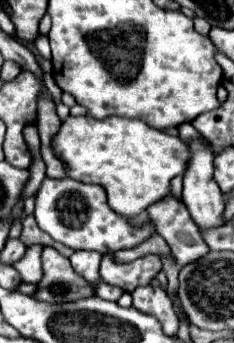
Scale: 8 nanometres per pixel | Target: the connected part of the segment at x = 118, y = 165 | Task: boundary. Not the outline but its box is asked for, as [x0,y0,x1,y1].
[52,116,190,218]

